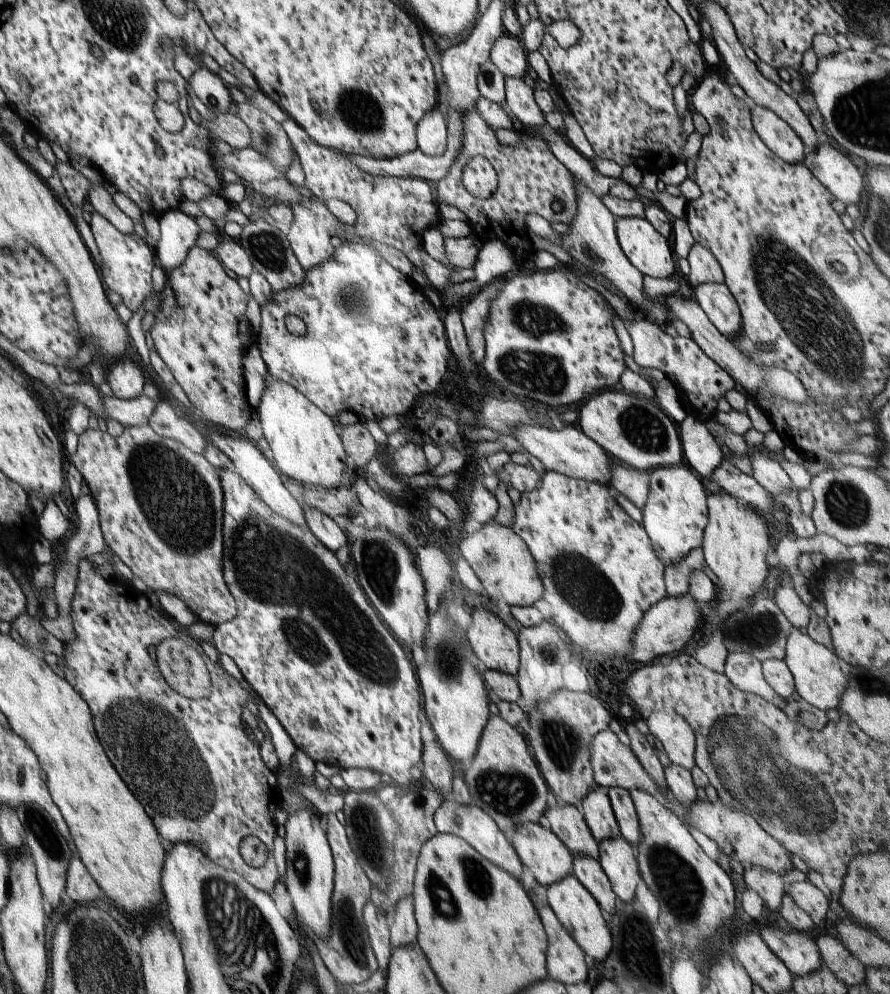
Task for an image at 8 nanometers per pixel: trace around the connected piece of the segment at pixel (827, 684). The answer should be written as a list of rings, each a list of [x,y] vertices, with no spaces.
[[[792,626],[787,637],[783,662],[793,675],[799,698],[822,711],[836,709],[840,705],[840,698],[848,687],[848,675],[847,668],[835,652],[814,642],[805,631]]]

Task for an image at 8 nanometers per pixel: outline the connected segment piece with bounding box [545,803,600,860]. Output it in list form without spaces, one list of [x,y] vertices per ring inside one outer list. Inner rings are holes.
[[[559,803],[556,808],[548,807],[545,816],[552,825],[550,831],[573,855],[582,854],[600,860],[599,842],[593,838],[578,808]]]

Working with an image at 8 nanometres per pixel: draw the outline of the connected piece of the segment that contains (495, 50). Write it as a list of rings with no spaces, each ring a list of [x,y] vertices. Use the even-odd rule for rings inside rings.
[[[507,32],[492,44],[489,60],[504,77],[528,80],[528,53],[521,41]]]

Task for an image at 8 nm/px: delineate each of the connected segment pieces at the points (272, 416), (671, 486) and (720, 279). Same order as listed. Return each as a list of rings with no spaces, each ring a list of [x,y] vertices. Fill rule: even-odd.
[[[272,378],[268,379],[256,413],[262,425],[263,438],[270,445],[280,474],[297,480],[304,486],[323,486],[328,489],[342,486],[341,477],[347,455],[337,421],[319,410],[294,386]]]
[[[681,463],[656,468],[649,475],[649,494],[642,508],[642,527],[664,566],[678,564],[682,559],[691,560],[693,553],[702,547],[709,522],[708,492],[702,479],[692,472],[687,464]]]
[[[695,243],[687,257],[690,263],[690,272],[685,281],[693,288],[702,286],[702,284],[716,282],[716,284],[725,283],[723,272],[718,260],[714,254],[704,248],[702,244]]]

